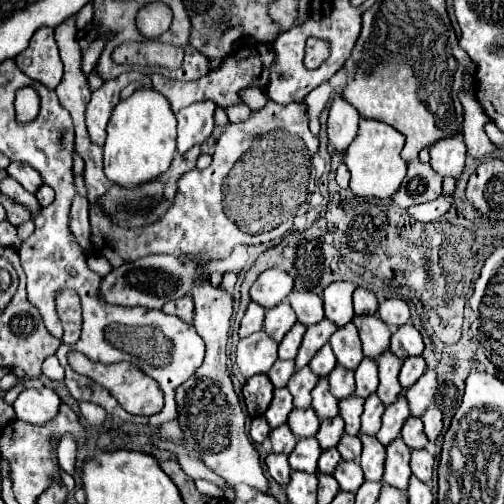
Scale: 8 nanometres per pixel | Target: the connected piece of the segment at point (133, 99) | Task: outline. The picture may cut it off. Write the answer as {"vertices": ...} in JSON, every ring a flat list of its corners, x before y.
{"vertices":[[136,90,130,98,120,100,108,122,108,138,104,142,104,174,108,180,132,188,158,178,168,170,176,152,176,116,168,100,152,90]]}

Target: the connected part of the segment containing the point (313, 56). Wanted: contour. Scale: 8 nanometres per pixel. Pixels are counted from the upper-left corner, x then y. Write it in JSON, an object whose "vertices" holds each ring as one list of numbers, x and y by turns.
{"vertices":[[308,38,303,59,308,69,318,68,328,58,328,42,320,42,318,38]]}

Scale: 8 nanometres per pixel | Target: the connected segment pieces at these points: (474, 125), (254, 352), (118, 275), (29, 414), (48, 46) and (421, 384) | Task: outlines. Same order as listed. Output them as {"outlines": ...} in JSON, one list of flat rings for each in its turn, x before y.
{"outlines":[[[460,92,460,102,464,106,464,142,468,146,468,156,486,160,496,154,494,144,484,134,484,122,490,118,480,110,474,92]],[[264,330,242,338,236,346,236,364,240,372,250,378,256,374,266,374,276,360,276,340,268,338]],[[168,254,146,256,132,264,118,266,110,274,106,274,100,282,100,296,108,304,118,304,118,306,162,308,168,300,176,300,176,298,182,298,184,294,190,294,190,288,198,280,196,276,202,268,204,266,194,266,192,262,182,264,178,258]],[[26,388,12,404,16,418,32,424,44,424,58,412,60,398,52,388]],[[48,26,36,30,30,46,14,60,26,76,44,84,46,88,56,88,62,80,62,62,58,56,58,46,54,42,54,30]],[[426,370,422,378,416,382,416,386,410,386,406,390,406,398,410,402,410,414,422,416,424,410,432,404,434,392,436,392,436,372]]]}

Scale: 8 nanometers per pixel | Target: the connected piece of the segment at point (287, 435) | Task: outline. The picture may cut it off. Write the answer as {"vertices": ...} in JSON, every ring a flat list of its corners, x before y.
{"vertices":[[288,424,274,428,270,432,270,440,272,440,272,450,282,454,290,454,296,446,296,436,292,434,292,430,288,430]]}

